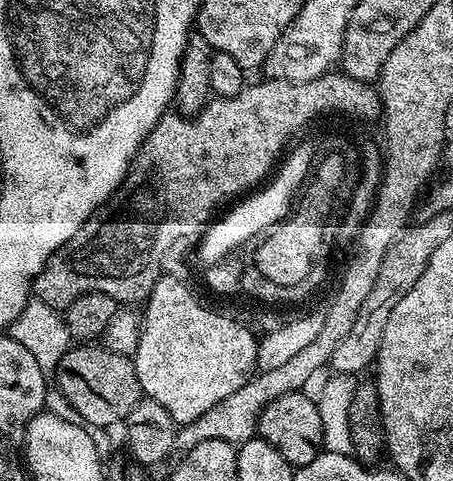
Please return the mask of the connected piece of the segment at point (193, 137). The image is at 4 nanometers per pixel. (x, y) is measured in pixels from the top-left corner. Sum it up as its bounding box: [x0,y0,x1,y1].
[33,70,381,310]

